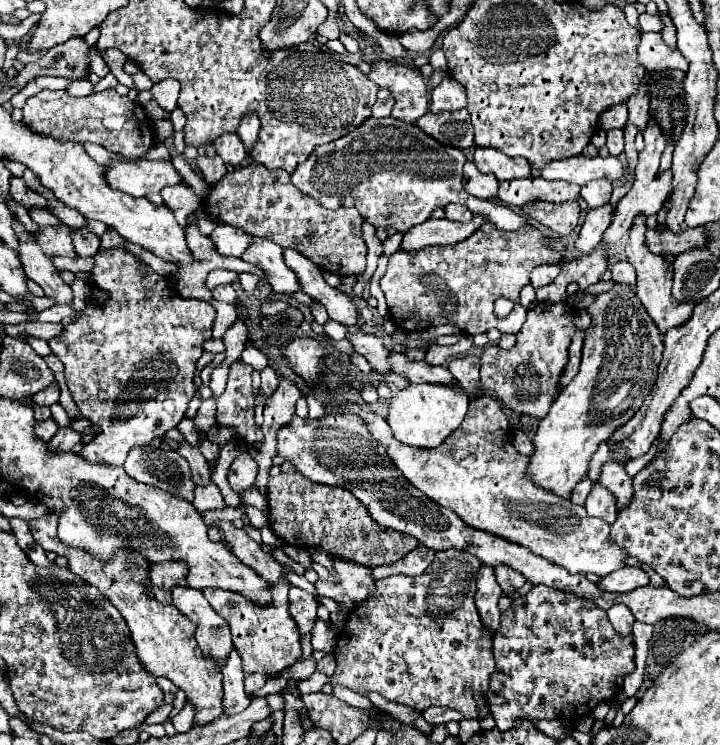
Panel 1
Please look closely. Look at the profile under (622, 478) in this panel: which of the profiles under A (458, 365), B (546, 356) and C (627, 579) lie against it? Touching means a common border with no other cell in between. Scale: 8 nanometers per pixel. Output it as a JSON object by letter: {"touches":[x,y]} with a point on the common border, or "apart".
{"A":"apart","B":"apart","C":"apart"}

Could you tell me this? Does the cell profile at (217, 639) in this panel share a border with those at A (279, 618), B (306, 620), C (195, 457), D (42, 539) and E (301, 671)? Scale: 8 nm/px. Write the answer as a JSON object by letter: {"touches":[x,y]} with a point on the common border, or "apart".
{"A":{"touches":[219,615]},"B":"apart","C":"apart","D":{"touches":[195,636]},"E":"apart"}

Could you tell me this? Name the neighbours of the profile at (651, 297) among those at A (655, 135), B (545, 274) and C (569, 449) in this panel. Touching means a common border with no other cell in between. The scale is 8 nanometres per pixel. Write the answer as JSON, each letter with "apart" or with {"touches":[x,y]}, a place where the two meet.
{"A":{"touches":[635,217]},"B":"apart","C":{"touches":[647,311]}}

